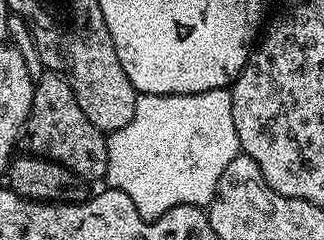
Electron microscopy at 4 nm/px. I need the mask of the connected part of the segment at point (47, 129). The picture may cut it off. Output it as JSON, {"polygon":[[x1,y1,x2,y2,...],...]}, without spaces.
{"polygon":[[44,71,35,80,35,93,31,109,25,125,25,140,32,153,45,156,49,160,58,160,68,166,77,166,79,177,88,182,102,181,107,175,108,154,107,136,85,114,81,106,77,106,77,98,73,98,73,90,69,90,69,82,53,71]]}

